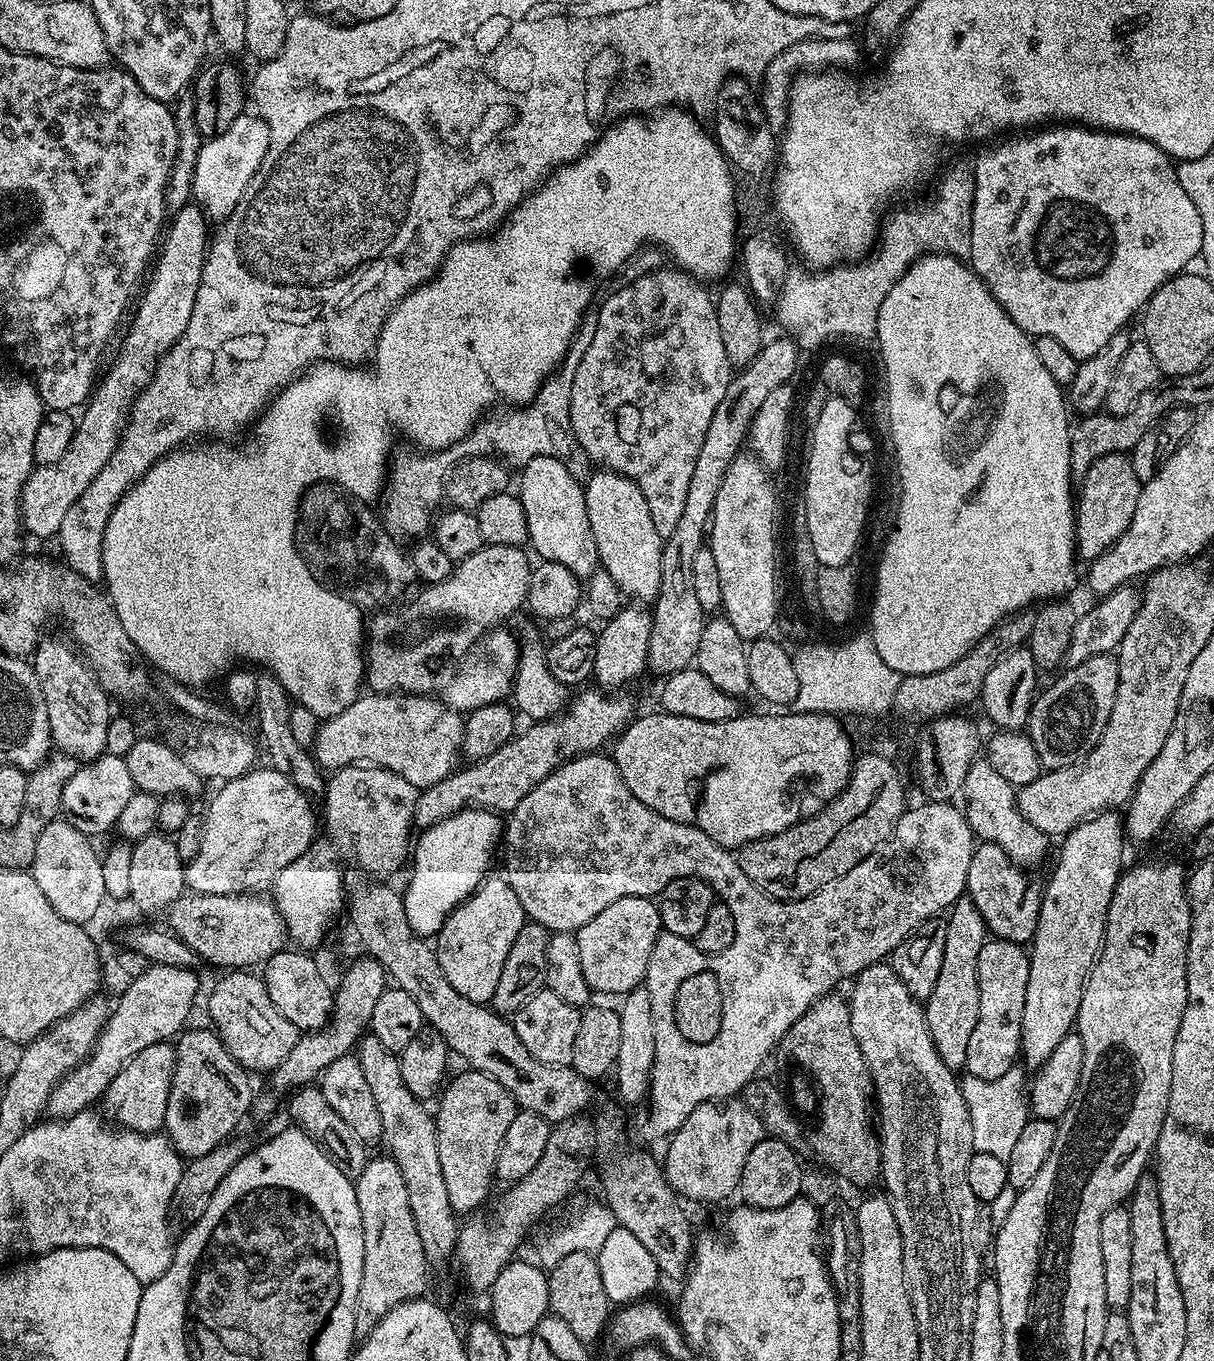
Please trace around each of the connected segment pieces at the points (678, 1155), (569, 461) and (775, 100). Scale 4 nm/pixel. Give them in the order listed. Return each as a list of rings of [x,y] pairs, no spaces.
[[[716,1102],[698,1106],[689,1114],[686,1122],[682,1122],[680,1129],[671,1133],[667,1141],[668,1153],[665,1154],[664,1160],[662,1156],[664,1177],[668,1179],[668,1185],[673,1193],[685,1201],[701,1200],[704,1204],[712,1204],[715,1200],[726,1199],[731,1192],[733,1195],[739,1189],[742,1166],[746,1166],[746,1158],[750,1158],[750,1150],[754,1150],[754,1146],[758,1146],[758,1142],[765,1139],[766,1133],[762,1122],[753,1112],[749,1112],[743,1103],[725,1103],[724,1112],[720,1112],[720,1108],[721,1105]]]
[[[585,322],[580,325],[580,331],[568,347],[568,355],[564,357],[558,374],[549,376],[540,385],[536,397],[530,403],[515,410],[493,411],[487,418],[481,419],[457,444],[441,448],[439,452],[421,454],[416,450],[408,450],[412,452],[404,452],[400,457],[397,455],[391,461],[386,487],[382,493],[383,503],[388,503],[387,527],[397,537],[405,536],[408,542],[427,537],[434,524],[432,507],[439,500],[445,499],[444,483],[448,481],[448,473],[469,456],[497,456],[501,461],[517,466],[529,464],[539,456],[549,456],[558,458],[558,462],[562,462],[562,466],[566,466],[566,470],[570,470],[576,480],[587,481],[590,461],[578,438],[574,438],[574,426],[570,422],[570,394],[576,367],[582,354],[586,354],[586,346],[590,346],[590,338],[594,338],[594,327]]]
[[[855,31],[843,36],[822,36],[821,32],[813,32],[789,41],[784,48],[781,48],[782,54],[778,54],[778,57],[766,66],[760,78],[762,88],[758,90],[758,103],[763,110],[767,125],[774,132],[783,131],[788,123],[788,91],[795,76],[803,71],[825,71],[827,68],[837,67],[842,61],[852,59],[860,52],[857,38]]]

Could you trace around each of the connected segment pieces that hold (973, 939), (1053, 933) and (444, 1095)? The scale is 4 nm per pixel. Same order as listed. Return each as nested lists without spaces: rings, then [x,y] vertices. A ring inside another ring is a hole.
[[[967,894],[959,896],[946,916],[946,951],[942,954],[942,971],[938,973],[938,983],[923,1005],[926,1026],[930,1030],[930,1038],[946,1066],[953,1070],[964,1068],[966,1062],[966,1046],[970,1046],[970,1034],[974,1034],[974,1026],[978,1026],[978,954],[982,954],[982,946],[990,939],[990,933],[982,914],[978,914],[978,906]]]
[[[1116,810],[1091,816],[1063,837],[1061,844],[1064,845],[1052,868],[1052,877],[1042,888],[1038,926],[1030,941],[1030,978],[1026,982],[1020,1039],[1025,1069],[1040,1068],[1042,1062],[1054,1054],[1058,1042],[1073,1031],[1082,990],[1104,944],[1110,898],[1125,867],[1124,840],[1124,821]]]
[[[463,1071],[443,1085],[438,1096],[440,1109],[435,1109],[434,1112],[438,1134],[438,1162],[442,1162],[442,1182],[446,1182],[450,1206],[457,1214],[471,1213],[476,1210],[471,1208],[478,1207],[487,1198],[488,1191],[494,1185],[500,1143],[506,1138],[506,1130],[510,1130],[510,1122],[514,1122],[518,1111],[516,1099],[501,1084],[494,1082],[494,1078],[481,1072]]]

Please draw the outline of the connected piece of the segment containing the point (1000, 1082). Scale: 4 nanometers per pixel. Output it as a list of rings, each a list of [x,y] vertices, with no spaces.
[[[1014,1066],[1002,1074],[1002,1078],[978,1078],[965,1075],[960,1080],[962,1098],[966,1102],[966,1110],[970,1114],[970,1130],[974,1130],[975,1151],[982,1154],[994,1154],[994,1158],[1002,1158],[1005,1162],[1016,1145],[1022,1126],[1030,1119],[1028,1097],[1026,1095],[1026,1076],[1019,1067]]]

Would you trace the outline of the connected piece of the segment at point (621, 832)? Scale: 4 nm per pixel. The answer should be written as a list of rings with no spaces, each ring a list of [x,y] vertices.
[[[581,754],[572,757],[572,759],[561,764],[560,767],[555,768],[545,780],[538,782],[538,786],[534,786],[534,790],[530,790],[530,794],[526,794],[526,798],[522,798],[522,802],[518,802],[516,809],[507,817],[504,828],[504,846],[508,848],[504,877],[511,889],[514,890],[514,894],[517,895],[518,902],[521,902],[524,915],[529,921],[542,925],[549,932],[564,932],[561,936],[553,935],[546,946],[547,991],[556,992],[558,998],[574,1005],[581,1003],[580,996],[589,995],[590,989],[582,974],[582,958],[578,958],[578,946],[573,932],[579,931],[579,928],[584,926],[586,922],[590,922],[591,918],[600,914],[602,910],[620,898],[655,897],[663,891],[665,886],[680,877],[680,872],[676,872],[676,866],[674,866],[674,864],[680,864],[680,862],[672,862],[674,850],[672,850],[670,834],[668,834],[668,830],[660,830],[660,828],[676,828],[677,824],[678,822],[662,818],[662,814],[650,810],[650,806],[638,802],[638,798],[634,798],[634,794],[630,794],[626,782],[622,782],[622,774],[618,774],[616,761],[608,754]]]

